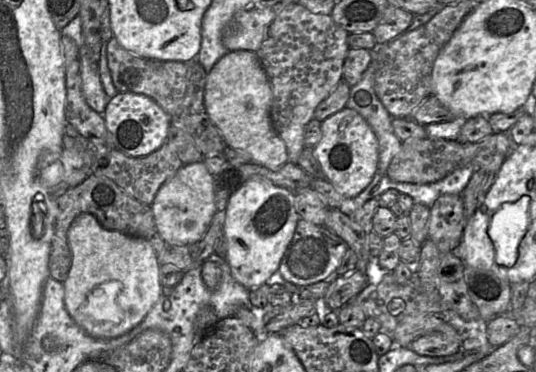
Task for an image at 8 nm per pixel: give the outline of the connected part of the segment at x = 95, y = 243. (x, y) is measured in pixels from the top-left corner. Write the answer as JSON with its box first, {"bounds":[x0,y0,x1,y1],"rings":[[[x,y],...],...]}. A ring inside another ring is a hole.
{"bounds":[64,214,163,339],"rings":[[[91,214],[79,215],[68,230],[72,263],[64,286],[64,305],[72,319],[91,337],[111,339],[135,328],[159,300],[163,286],[160,282],[160,263],[149,241],[118,231],[107,230]]]}

